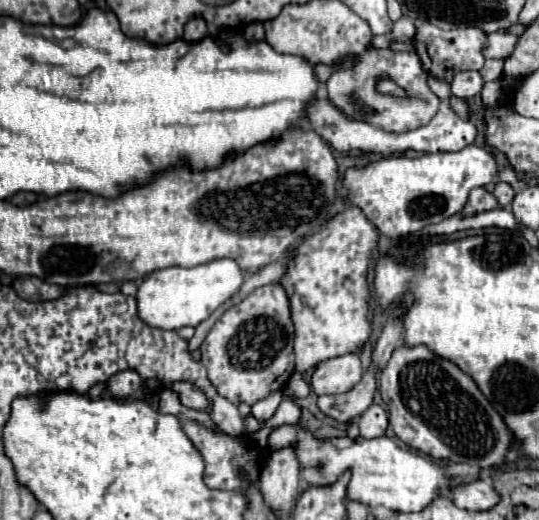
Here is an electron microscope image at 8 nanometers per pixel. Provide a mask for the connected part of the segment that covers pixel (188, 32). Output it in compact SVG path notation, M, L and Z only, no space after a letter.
M192 19L190 23L186 23L184 27L184 41L192 43L192 41L202 41L206 37L208 29L206 23L202 19Z

